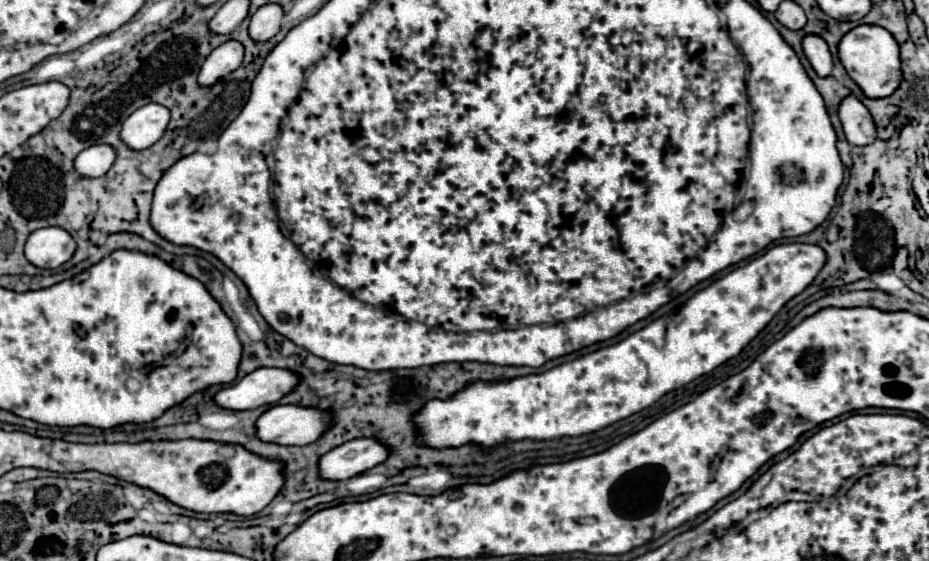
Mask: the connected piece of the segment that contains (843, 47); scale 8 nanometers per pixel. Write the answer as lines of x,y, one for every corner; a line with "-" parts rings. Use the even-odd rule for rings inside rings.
858,25
858,27
850,29
840,41
838,57
840,57
846,73
856,81
856,85
870,99
880,99
880,97
892,95
898,89
900,81
902,81
898,43
884,27

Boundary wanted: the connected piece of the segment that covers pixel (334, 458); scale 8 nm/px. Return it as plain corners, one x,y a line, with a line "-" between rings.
352,439
350,443
344,443
334,451
322,455
320,477
332,481
350,479
384,461
386,447
382,447
378,439

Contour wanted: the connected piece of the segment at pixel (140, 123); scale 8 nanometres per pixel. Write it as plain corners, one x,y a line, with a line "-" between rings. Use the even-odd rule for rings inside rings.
148,103
134,111
122,125
122,141
136,151
142,151
150,145
154,145
162,133
166,131
166,125
170,121
168,107
162,107
158,103

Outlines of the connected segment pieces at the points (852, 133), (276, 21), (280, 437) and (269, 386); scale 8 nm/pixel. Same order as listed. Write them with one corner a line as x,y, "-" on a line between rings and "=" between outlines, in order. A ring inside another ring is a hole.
848,95
838,109
840,121
844,125
844,135
850,145
870,145
876,139
876,127
870,111
854,95
=
276,3
262,5
254,13
254,17
250,19
250,29
248,29
250,37
254,41
268,41
268,39
272,39
280,31
282,17
284,17
284,11
=
274,405
256,421
258,437
278,445
314,443
326,427
330,427
330,415
326,411
298,405
=
256,369
236,385
222,389
214,401
232,411
274,405
298,385
298,373
290,369

